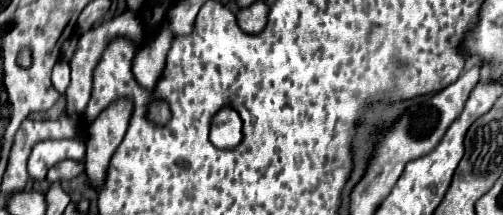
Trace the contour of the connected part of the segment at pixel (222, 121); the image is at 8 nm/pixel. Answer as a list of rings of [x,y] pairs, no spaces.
[[[225,106],[211,118],[211,142],[217,148],[235,148],[241,142],[241,118],[239,114],[231,108]]]

